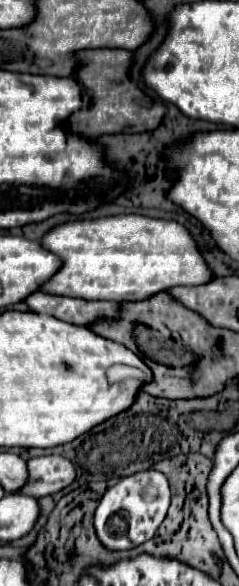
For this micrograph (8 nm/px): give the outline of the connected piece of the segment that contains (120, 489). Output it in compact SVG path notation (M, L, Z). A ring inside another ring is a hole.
M140 471L108 489L94 513L96 537L108 551L128 551L152 539L170 507L170 487L162 473Z

